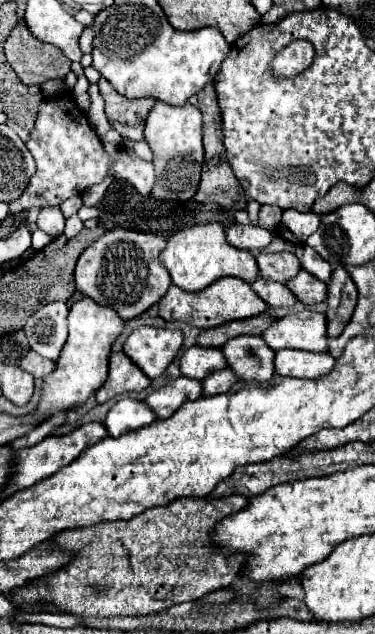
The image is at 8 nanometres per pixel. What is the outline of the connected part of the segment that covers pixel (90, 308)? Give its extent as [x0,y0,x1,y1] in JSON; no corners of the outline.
[32,297,124,419]

